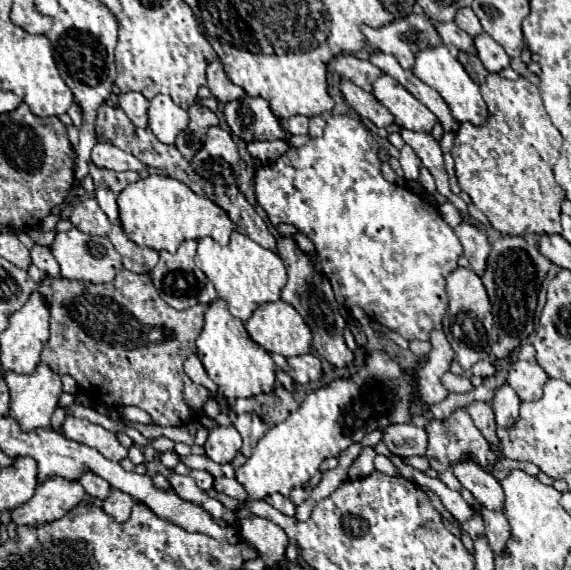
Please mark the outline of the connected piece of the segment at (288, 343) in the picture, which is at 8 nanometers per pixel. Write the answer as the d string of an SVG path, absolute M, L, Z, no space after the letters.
M284 300L266 302L266 304L258 306L254 310L252 318L246 322L246 330L248 330L250 338L254 342L258 342L266 352L278 352L282 356L300 356L300 354L308 354L312 350L312 332L308 328L308 324L300 316L300 312Z

